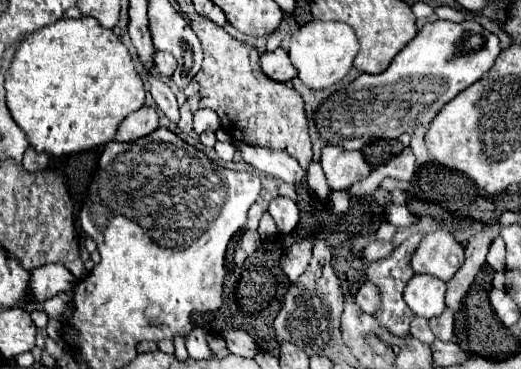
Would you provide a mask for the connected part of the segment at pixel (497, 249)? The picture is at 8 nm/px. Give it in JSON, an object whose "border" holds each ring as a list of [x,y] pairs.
{"border":[[[501,236],[496,237],[491,247],[489,247],[486,264],[491,265],[495,271],[503,271],[505,269],[505,247],[503,247]]]}

